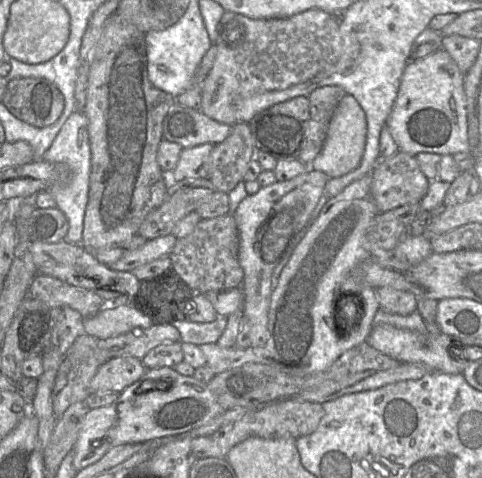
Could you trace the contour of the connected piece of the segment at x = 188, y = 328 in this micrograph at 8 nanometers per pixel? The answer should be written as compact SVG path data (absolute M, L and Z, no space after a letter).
M217 316L216 320L208 323L196 323L189 320L174 321L172 325L180 332L180 342L192 343L197 346L217 343L223 334L228 317Z

